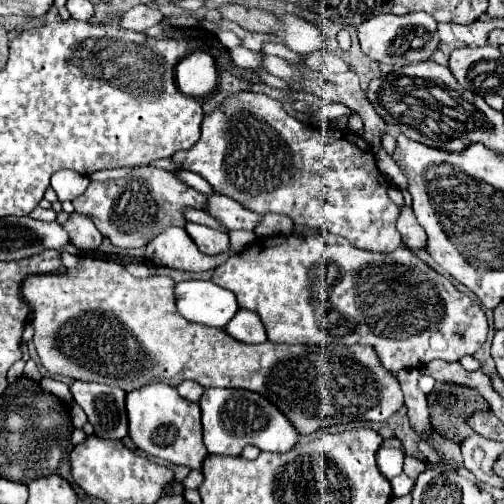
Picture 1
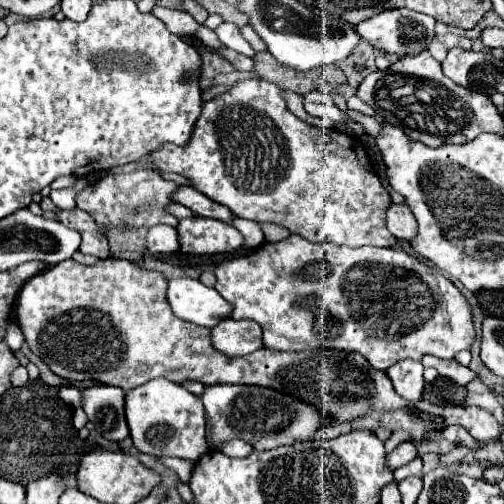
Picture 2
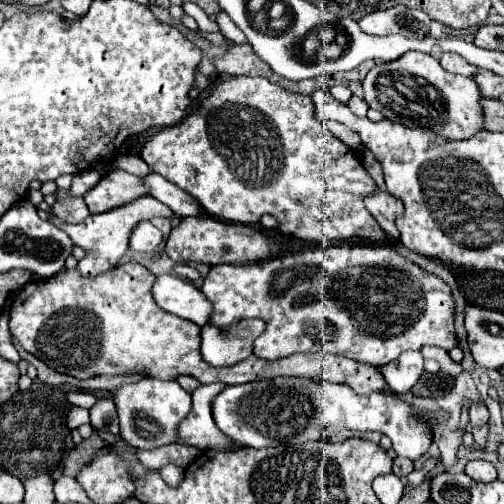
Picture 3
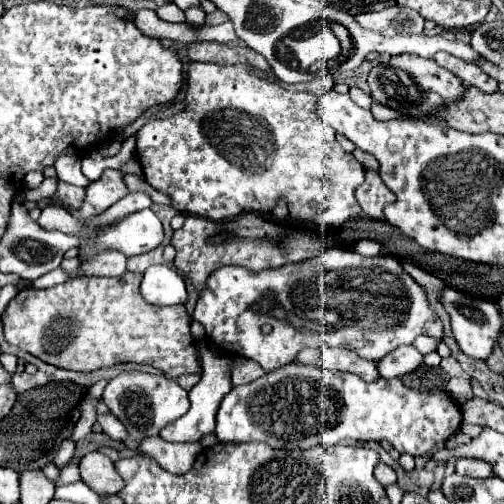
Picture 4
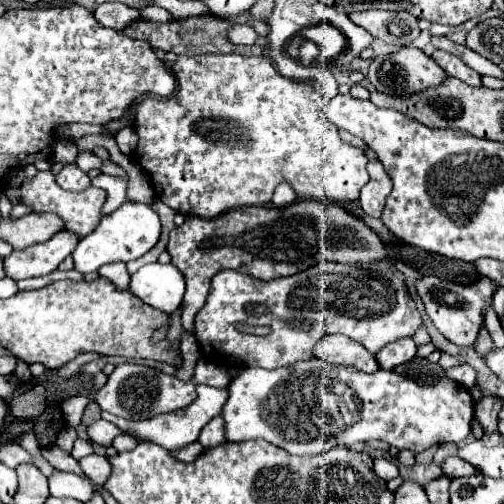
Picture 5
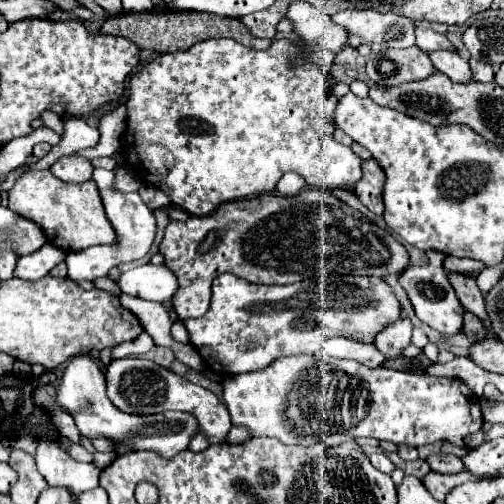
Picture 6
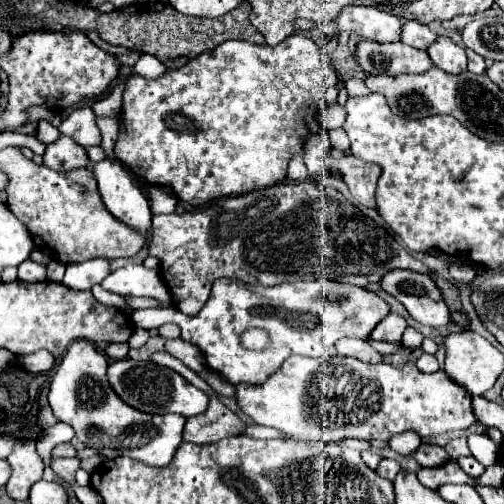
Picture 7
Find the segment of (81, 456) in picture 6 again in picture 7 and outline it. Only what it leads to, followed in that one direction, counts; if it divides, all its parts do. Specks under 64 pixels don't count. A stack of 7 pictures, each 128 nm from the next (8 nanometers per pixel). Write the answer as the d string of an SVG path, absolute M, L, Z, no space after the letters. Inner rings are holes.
M62 442L62 444L54 446L54 450L52 450L52 456L54 456L54 458L56 458L56 456L62 456L62 458L74 458L76 454L78 454L78 450L74 448L72 442Z

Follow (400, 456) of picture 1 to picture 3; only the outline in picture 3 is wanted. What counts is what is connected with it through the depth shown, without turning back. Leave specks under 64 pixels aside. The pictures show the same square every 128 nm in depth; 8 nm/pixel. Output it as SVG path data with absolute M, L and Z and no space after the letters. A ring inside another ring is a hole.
M274 378L226 386L220 396L212 400L212 414L218 428L240 446L266 448L280 444L300 444L324 438L324 428L350 430L378 430L392 440L398 456L416 460L428 452L432 444L434 426L422 420L406 402L390 392L376 392L372 396L356 396L344 384L320 384L318 380L302 378Z

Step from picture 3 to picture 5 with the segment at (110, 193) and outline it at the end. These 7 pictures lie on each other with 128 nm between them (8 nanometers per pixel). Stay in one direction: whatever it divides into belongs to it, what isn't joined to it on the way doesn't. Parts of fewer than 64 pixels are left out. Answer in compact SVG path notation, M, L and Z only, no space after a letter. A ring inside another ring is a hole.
M78 149L78 154L76 164L82 171L88 172L90 169L101 170L101 159L94 153ZM38 172L32 180L24 182L20 186L22 190L22 202L32 206L34 210L40 210L40 212L54 212L58 214L64 222L66 222L66 230L72 230L76 232L80 238L84 238L88 232L92 232L98 222L100 222L100 208L104 204L104 198L106 198L106 192L100 190L100 188L86 188L84 192L68 192L68 190L62 190L52 172Z

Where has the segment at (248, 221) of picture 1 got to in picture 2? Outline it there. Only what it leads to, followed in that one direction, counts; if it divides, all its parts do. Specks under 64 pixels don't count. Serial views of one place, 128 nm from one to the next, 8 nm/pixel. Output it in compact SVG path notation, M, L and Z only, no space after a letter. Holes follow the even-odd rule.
M180 186L176 190L176 194L174 194L174 202L180 202L180 204L188 206L198 216L216 218L216 220L222 220L222 222L232 222L236 218L230 208L226 208L224 204L218 204L218 202L210 200L208 196L204 196L202 192L198 192L192 186Z

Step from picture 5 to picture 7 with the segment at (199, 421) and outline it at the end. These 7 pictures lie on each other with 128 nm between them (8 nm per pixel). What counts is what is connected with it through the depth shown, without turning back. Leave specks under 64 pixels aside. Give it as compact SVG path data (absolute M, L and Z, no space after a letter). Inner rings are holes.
M76 340L68 348L52 378L48 394L56 418L70 424L82 444L106 458L128 456L152 466L168 466L182 442L186 418L180 414L146 414L124 404L108 384L106 366L106 356L88 340Z

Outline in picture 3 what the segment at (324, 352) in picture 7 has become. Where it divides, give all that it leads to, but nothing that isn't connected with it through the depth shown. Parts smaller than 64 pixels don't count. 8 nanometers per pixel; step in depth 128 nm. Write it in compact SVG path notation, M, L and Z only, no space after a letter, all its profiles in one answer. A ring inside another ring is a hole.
M322 246L256 264L220 264L210 268L202 290L214 304L210 324L226 328L242 318L260 318L266 322L266 330L254 342L254 354L264 360L284 358L294 352L324 350L380 368L406 350L440 346L448 352L458 346L450 286L390 246Z

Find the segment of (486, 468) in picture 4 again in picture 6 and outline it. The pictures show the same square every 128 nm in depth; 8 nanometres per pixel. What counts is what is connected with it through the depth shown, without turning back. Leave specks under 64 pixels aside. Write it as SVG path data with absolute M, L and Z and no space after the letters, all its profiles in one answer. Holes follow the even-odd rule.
M432 454L426 458L426 462L434 472L440 472L440 474L456 474L464 470L462 460L454 454Z

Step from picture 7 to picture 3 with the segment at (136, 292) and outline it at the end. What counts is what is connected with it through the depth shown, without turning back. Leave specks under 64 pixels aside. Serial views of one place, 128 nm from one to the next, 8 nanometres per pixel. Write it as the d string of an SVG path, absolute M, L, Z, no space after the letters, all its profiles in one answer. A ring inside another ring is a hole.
M176 274L158 276L152 294L156 304L170 314L176 314L198 326L206 326L210 322L212 302L192 282Z

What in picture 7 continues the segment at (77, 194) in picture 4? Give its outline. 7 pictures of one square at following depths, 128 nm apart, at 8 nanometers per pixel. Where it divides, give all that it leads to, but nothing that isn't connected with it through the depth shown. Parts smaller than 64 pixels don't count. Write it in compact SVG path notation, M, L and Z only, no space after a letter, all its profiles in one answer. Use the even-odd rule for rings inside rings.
M60 136L54 144L46 146L44 164L58 172L70 172L78 168L88 168L90 160L82 146L74 144L74 140L70 140L68 136Z

